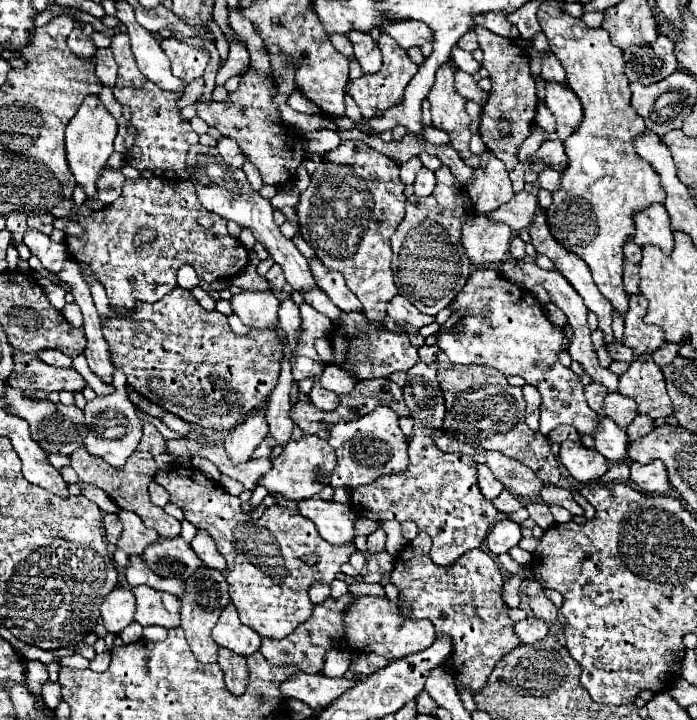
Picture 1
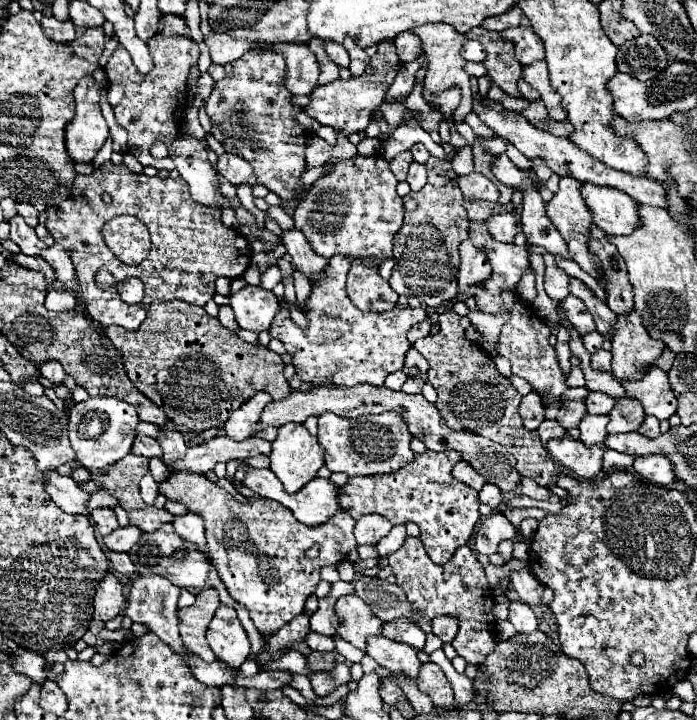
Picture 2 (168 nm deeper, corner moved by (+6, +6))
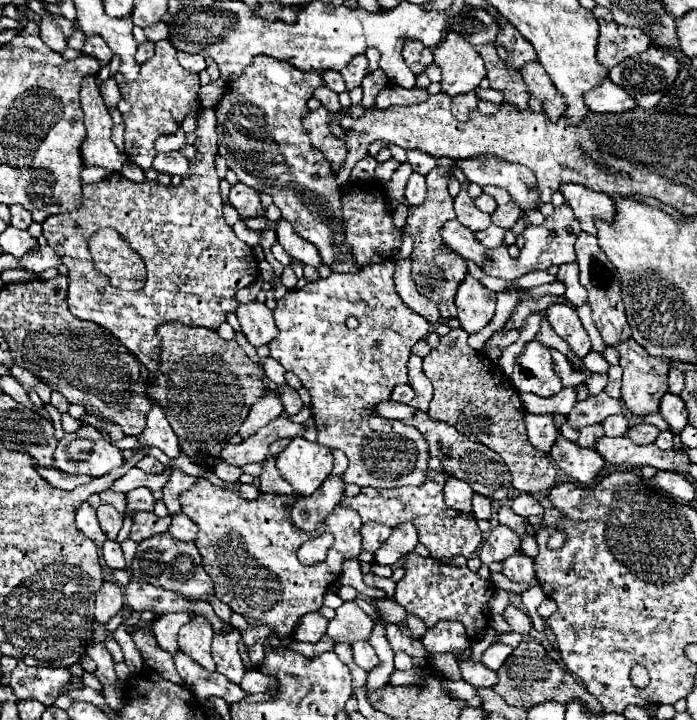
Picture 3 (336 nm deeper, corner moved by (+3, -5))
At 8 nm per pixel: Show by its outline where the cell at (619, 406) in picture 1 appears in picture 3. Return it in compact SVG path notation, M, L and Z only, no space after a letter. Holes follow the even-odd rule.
M637 424L637 426L631 426L627 428L625 436L631 438L635 444L651 444L659 434L659 428L651 426L651 424Z

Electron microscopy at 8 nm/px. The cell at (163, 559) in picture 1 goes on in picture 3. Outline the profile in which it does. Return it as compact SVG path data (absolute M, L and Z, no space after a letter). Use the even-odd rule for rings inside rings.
M169 532L157 534L157 536L141 542L137 548L137 556L133 558L133 562L129 566L129 572L131 572L131 576L145 580L147 584L171 590L189 600L209 600L209 596L215 596L213 580L203 570L201 556L199 556L195 544L177 540Z

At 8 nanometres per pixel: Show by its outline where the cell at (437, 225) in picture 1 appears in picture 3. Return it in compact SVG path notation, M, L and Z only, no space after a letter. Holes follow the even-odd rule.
M433 168L427 174L427 198L421 206L409 206L409 216L407 216L407 224L405 224L405 232L413 238L413 282L419 294L423 294L425 298L429 298L433 304L437 304L441 318L455 318L457 316L457 308L453 304L453 296L461 284L461 280L467 274L467 260L457 256L455 252L449 252L449 248L445 248L445 242L441 240L441 224L445 224L447 220L455 218L455 210L453 210L453 198L447 190L449 186L449 174L447 168Z

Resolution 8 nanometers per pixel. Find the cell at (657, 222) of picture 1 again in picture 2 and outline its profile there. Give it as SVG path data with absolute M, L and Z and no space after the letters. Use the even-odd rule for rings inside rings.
M582 183L580 195L592 213L594 225L602 231L610 235L630 235L636 229L638 203L630 195L594 183Z

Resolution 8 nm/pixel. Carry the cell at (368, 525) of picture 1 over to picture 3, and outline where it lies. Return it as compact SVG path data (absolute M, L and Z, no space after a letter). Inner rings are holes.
M199 478L197 486L183 492L179 500L183 512L199 526L201 534L195 544L205 572L215 582L217 598L229 604L233 612L239 612L251 626L269 626L281 638L293 634L303 614L317 612L323 606L323 594L339 578L343 562L357 558L361 552L361 518L341 504L319 530L303 532L285 514L285 504L291 496L261 494L257 500L247 502L237 492ZM325 532L335 536L327 558L311 566L301 564L297 560L299 546Z

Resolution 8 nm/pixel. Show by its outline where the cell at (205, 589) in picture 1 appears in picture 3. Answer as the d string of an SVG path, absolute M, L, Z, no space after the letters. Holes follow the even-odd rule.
M197 614L191 622L181 626L179 630L179 648L189 654L197 664L207 668L209 672L215 670L213 658L211 658L211 638L213 638L213 626L211 622Z

